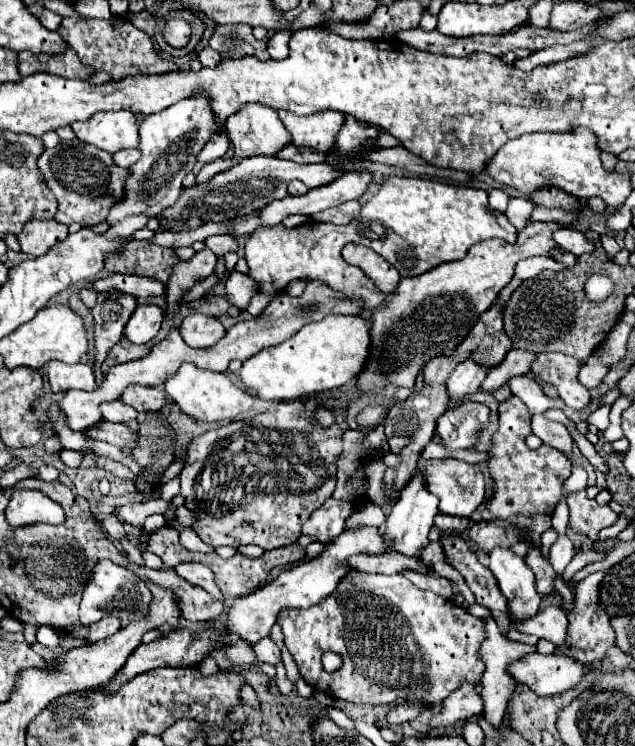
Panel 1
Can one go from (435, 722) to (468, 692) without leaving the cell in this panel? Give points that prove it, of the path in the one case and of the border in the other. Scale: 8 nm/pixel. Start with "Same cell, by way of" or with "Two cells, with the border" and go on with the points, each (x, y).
Same cell, by way of (468, 702)

